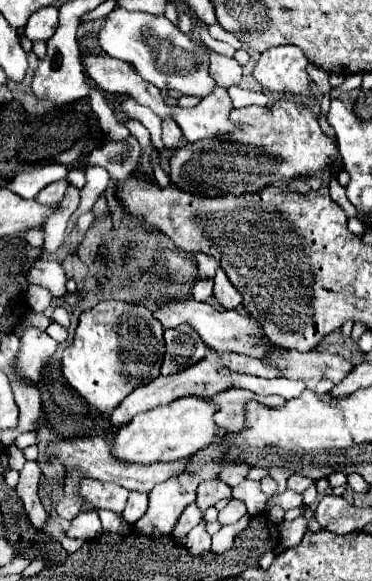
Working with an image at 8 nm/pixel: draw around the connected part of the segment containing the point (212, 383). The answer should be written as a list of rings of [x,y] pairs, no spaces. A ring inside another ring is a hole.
[[[215,351],[207,353],[205,359],[201,359],[199,363],[191,365],[191,367],[185,367],[183,371],[179,373],[173,373],[173,375],[159,375],[157,379],[153,379],[151,383],[143,385],[143,387],[137,387],[133,393],[129,393],[123,403],[119,403],[119,407],[111,413],[111,423],[115,427],[121,427],[125,423],[131,421],[131,417],[135,417],[137,413],[143,413],[143,411],[149,411],[151,407],[157,407],[157,405],[163,405],[163,403],[171,403],[171,399],[179,399],[183,395],[203,395],[203,397],[213,397],[221,391],[227,391],[227,389],[233,389],[235,385],[219,375],[221,369],[229,369],[233,373],[247,373],[247,375],[255,375],[255,377],[279,377],[281,371],[265,361],[259,361],[259,359],[251,359],[251,357],[245,357],[245,355],[215,355]]]

